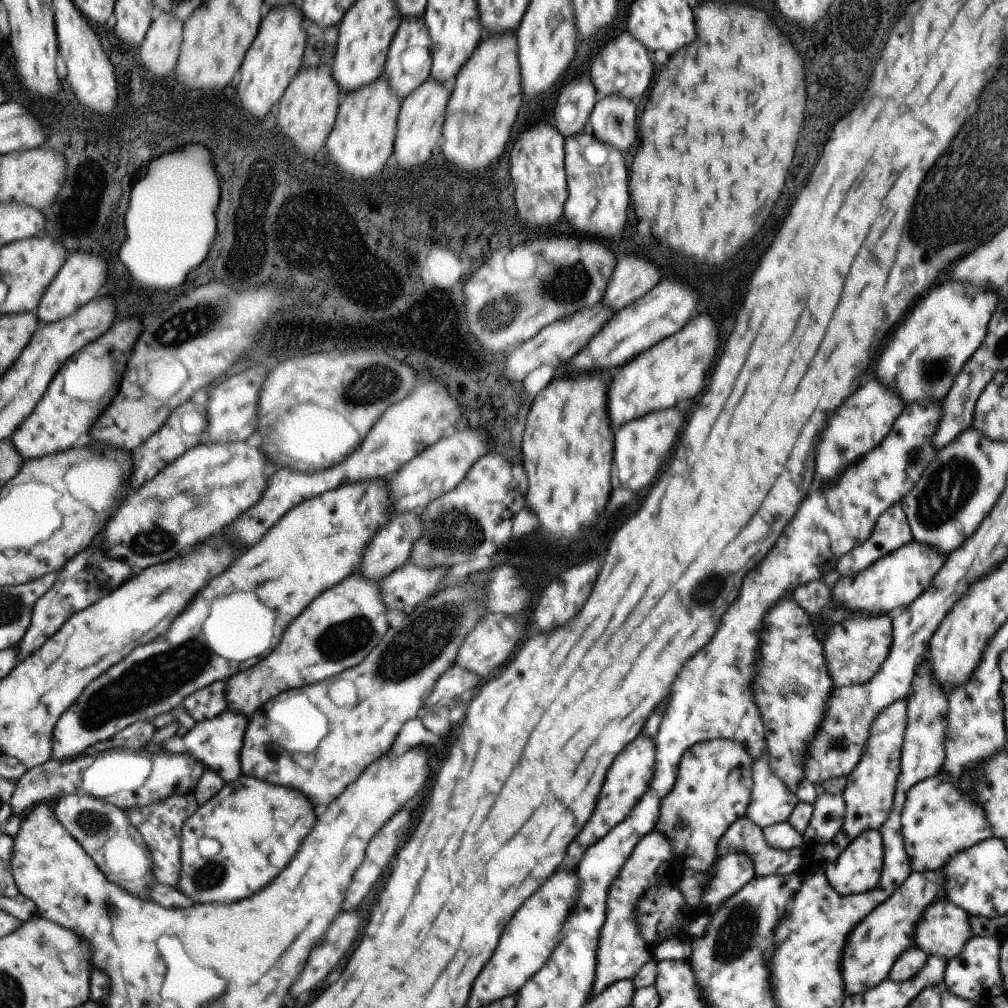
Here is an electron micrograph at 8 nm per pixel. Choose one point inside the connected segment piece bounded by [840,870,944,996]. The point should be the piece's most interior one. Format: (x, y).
(872, 946)

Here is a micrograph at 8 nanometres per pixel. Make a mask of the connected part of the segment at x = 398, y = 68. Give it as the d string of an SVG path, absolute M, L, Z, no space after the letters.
M424 16L402 19L388 54L385 76L403 100L416 88L419 88L432 74L434 65L432 46L430 28L427 26Z

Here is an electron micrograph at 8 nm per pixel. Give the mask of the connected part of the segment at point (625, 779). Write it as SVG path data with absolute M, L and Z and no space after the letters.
M643 732L625 748L621 750L619 756L615 756L615 760L611 762L601 794L597 798L597 806L593 810L593 814L589 816L589 820L585 822L583 830L575 836L575 840L569 844L567 854L561 862L561 866L565 870L573 870L577 866L577 862L581 860L581 854L587 850L587 846L591 846L593 842L597 842L599 838L603 838L616 824L619 824L629 811L635 806L635 803L650 788L651 777L654 771L654 740L649 736L645 736Z

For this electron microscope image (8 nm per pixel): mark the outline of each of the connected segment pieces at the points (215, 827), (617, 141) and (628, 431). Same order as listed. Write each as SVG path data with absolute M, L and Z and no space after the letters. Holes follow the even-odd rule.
M245 775L238 781L227 783L210 801L199 807L198 812L183 827L182 877L179 888L196 903L231 904L249 898L253 892L269 886L289 866L317 822L315 812L319 814L311 800L295 788L269 784L265 780ZM201 838L221 840L221 853L205 856L199 846Z
M609 95L597 99L589 113L588 131L614 149L627 150L637 136L635 106L631 100Z
M677 408L657 410L635 422L627 422L613 434L613 464L617 468L617 482L625 490L639 490L649 486L659 474L663 462L669 458L679 428L683 424L683 414Z

